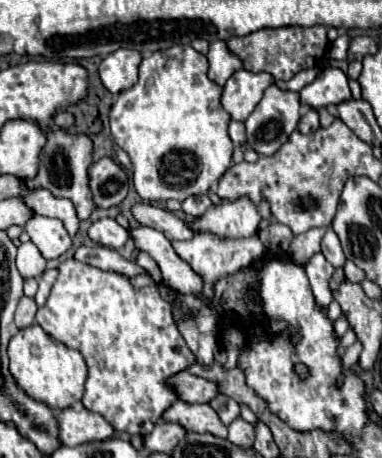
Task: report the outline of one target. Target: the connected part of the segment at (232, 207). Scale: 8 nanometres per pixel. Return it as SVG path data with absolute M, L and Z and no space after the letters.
M237 198L235 202L221 200L219 204L211 204L203 216L187 220L187 226L195 234L209 232L221 238L247 238L258 233L261 220L257 206L249 198Z

